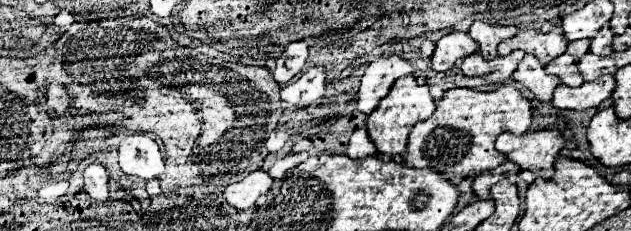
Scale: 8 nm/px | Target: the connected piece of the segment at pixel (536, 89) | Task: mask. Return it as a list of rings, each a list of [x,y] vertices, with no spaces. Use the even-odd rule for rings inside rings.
[[[526,55],[518,63],[516,71],[512,73],[512,81],[518,81],[520,85],[524,85],[540,101],[550,101],[552,91],[560,85],[560,79],[544,73],[544,67],[540,65],[540,61],[536,61],[532,55]]]

